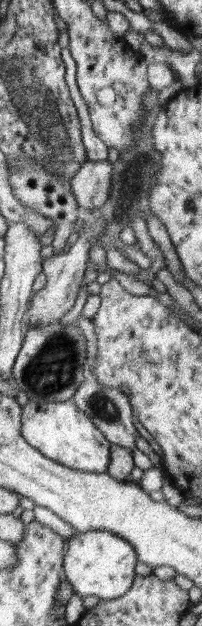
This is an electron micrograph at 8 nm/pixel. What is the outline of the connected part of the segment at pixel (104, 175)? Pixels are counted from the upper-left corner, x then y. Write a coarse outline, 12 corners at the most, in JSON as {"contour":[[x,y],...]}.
{"contour":[[87,160],[69,181],[80,209],[110,197],[111,160]]}

